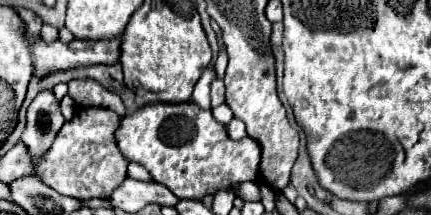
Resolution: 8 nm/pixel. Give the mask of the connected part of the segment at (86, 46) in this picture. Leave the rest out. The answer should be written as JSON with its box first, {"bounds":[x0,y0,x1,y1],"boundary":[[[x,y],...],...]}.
{"bounds":[29,36,121,80],"boundary":[[[121,36],[109,40],[81,40],[75,38],[63,44],[59,38],[51,44],[43,38],[29,38],[29,50],[33,54],[33,74],[41,80],[55,72],[67,72],[93,64],[115,64],[121,56]]]}

